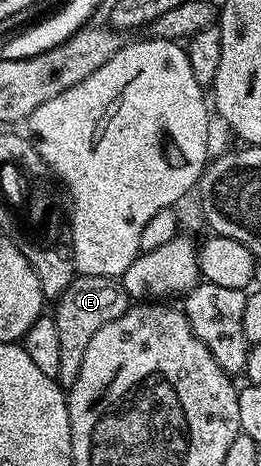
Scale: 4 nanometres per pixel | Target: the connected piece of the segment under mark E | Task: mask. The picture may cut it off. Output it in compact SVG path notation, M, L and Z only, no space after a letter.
M76 275L68 288L54 301L53 315L57 322L59 335L61 370L58 374L60 385L70 386L81 370L81 361L85 359L85 349L93 334L105 326L105 322L113 322L113 318L121 318L129 307L129 297L122 283L114 276Z

